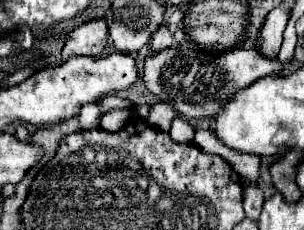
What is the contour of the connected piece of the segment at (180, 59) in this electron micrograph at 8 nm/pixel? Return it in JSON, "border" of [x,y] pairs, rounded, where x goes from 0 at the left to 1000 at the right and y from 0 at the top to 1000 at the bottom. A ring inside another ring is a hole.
{"border":[[[612,174],[586,200],[487,235],[474,252],[467,339],[480,383],[533,443],[566,452],[599,513],[697,522],[697,504],[711,504],[724,435],[750,435],[763,400],[789,400],[789,383],[816,383],[816,365],[868,330],[921,322],[928,304],[928,270],[914,270],[914,252],[868,243],[855,217],[842,217],[842,191],[770,200],[737,226],[684,226],[671,209],[645,209]]]}

